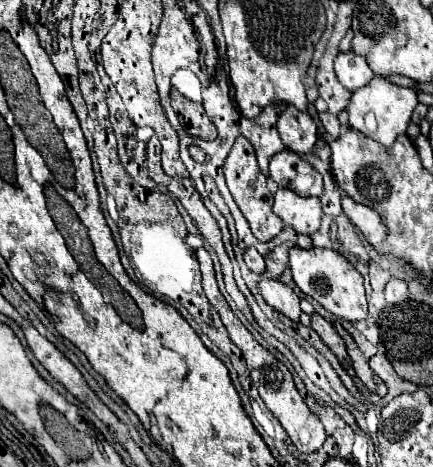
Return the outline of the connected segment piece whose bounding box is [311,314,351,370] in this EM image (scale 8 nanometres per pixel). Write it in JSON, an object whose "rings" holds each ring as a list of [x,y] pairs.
{"rings":[[[313,314],[313,316],[311,316],[311,328],[321,336],[321,340],[323,340],[323,342],[331,348],[331,352],[339,358],[341,366],[343,366],[345,370],[349,370],[349,368],[351,368],[351,358],[349,358],[349,354],[347,354],[347,350],[345,350],[343,338],[337,334],[337,330],[333,328],[333,324],[327,322],[325,318],[321,318],[319,314]]]}

